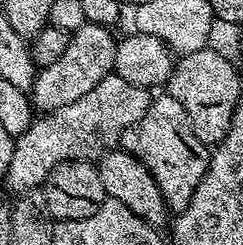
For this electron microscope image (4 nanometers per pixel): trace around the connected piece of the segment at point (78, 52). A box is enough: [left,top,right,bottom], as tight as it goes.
[29,22,117,114]

